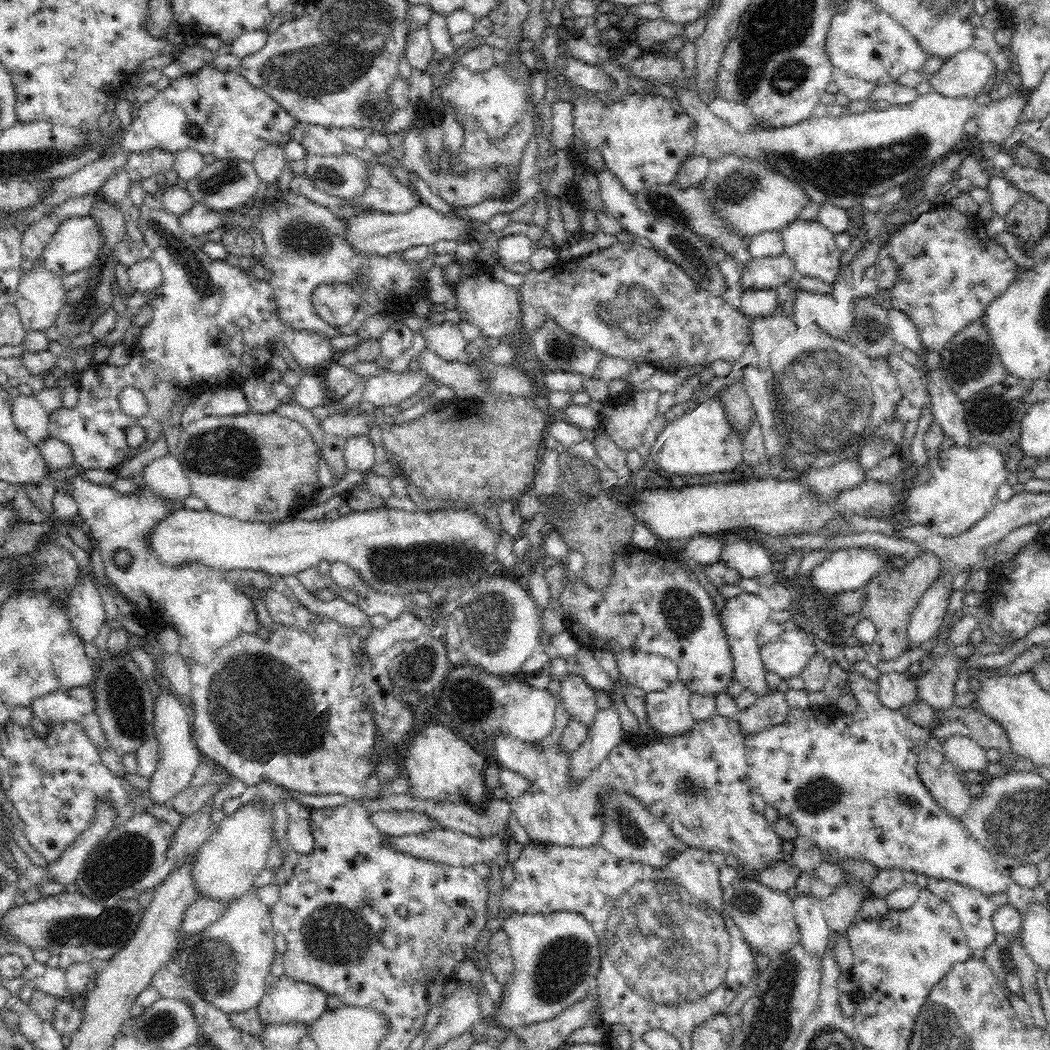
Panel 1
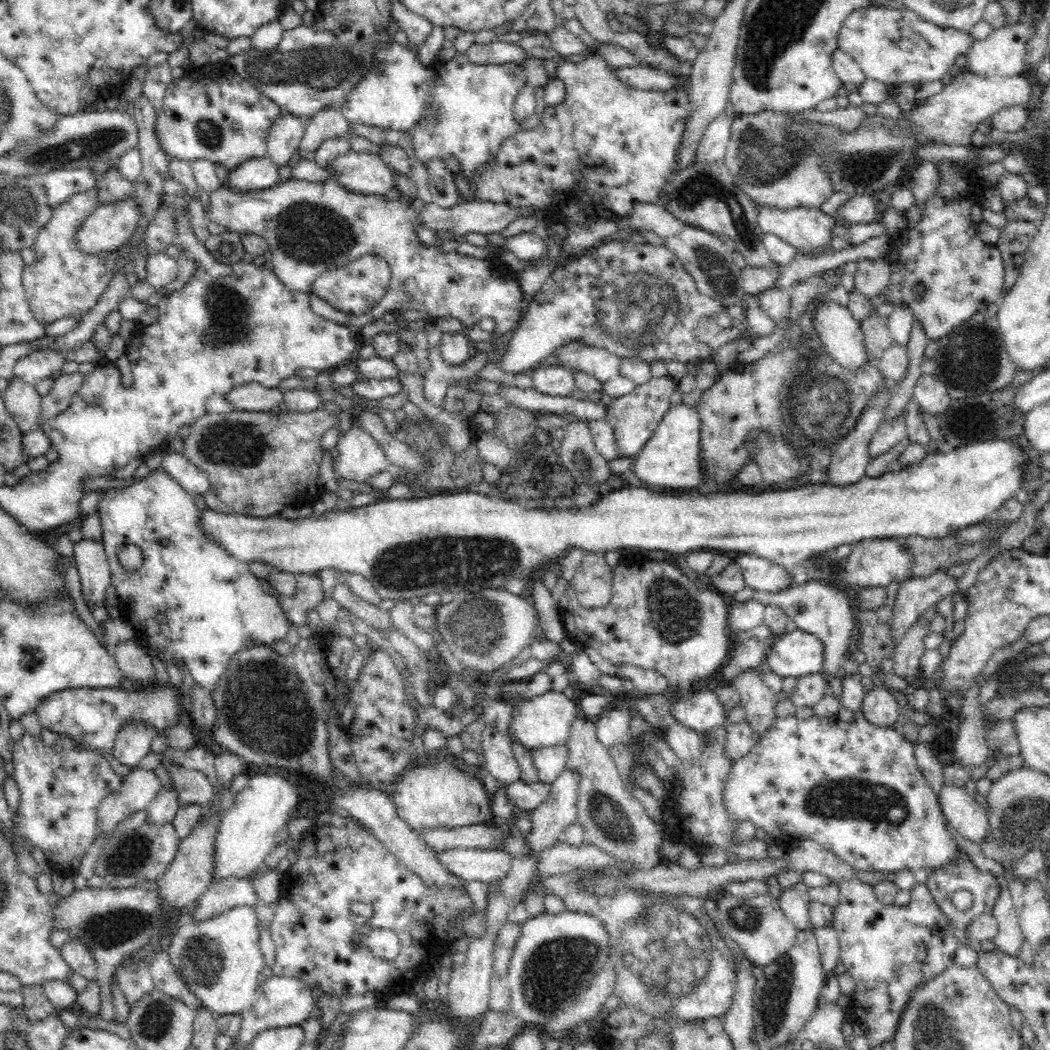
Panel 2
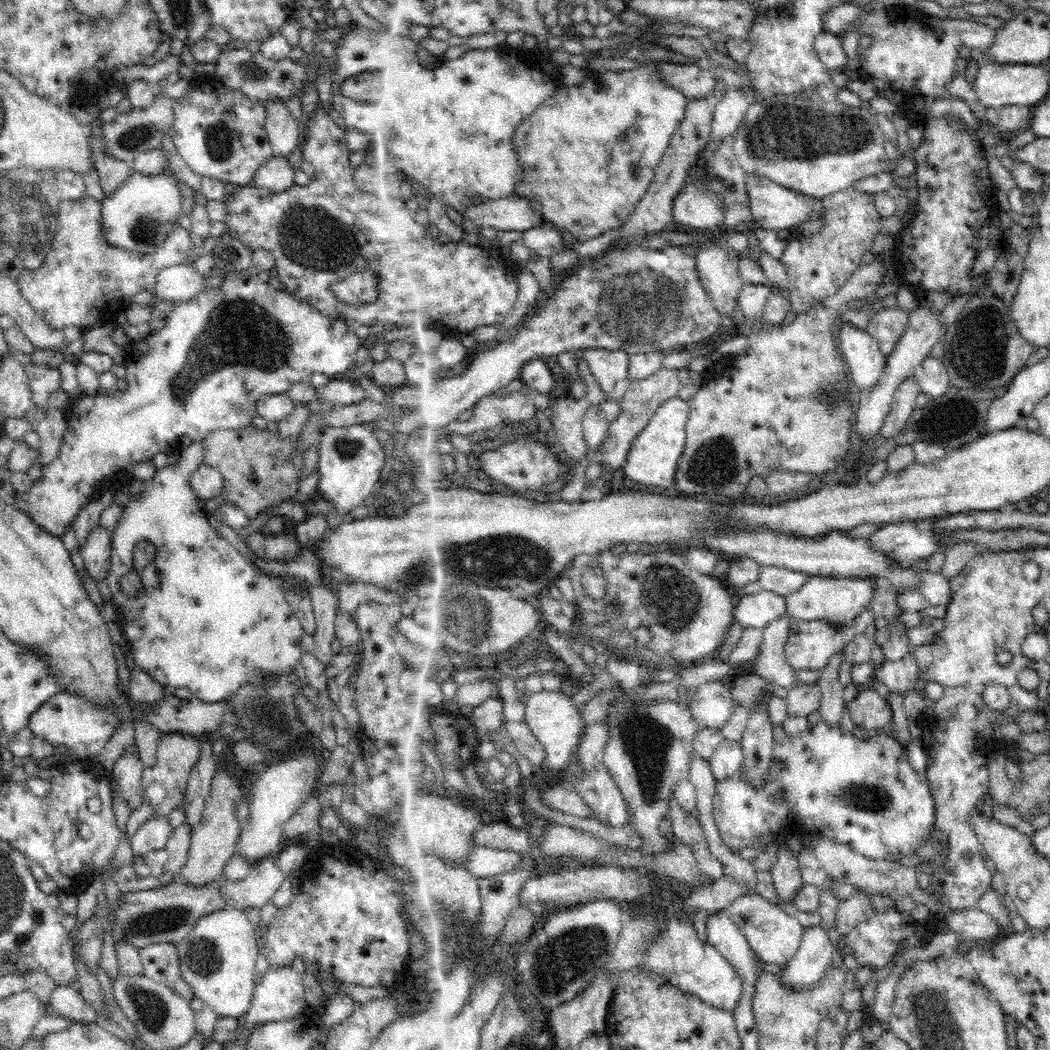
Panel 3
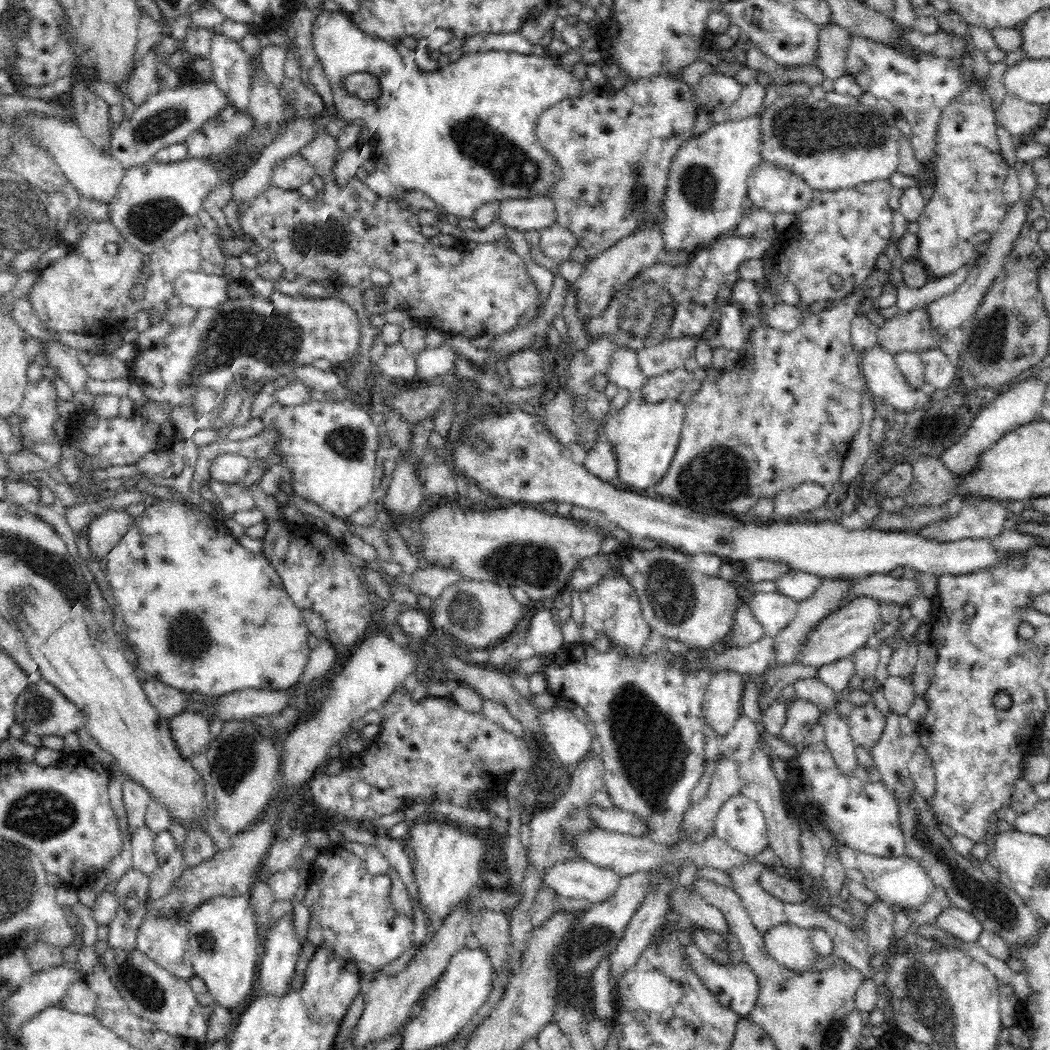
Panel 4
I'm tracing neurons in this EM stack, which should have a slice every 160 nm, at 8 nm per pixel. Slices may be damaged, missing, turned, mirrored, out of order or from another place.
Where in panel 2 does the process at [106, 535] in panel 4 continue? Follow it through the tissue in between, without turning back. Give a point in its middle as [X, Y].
[90, 555]

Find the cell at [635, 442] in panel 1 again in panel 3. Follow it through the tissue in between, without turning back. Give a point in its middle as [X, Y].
[645, 395]

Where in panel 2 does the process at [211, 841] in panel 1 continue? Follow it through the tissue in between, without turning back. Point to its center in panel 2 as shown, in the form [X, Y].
[249, 832]

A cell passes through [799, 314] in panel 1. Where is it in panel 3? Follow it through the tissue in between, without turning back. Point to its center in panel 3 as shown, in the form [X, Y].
[867, 362]

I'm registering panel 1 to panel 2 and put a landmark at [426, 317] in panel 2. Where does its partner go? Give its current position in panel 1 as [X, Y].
[419, 323]

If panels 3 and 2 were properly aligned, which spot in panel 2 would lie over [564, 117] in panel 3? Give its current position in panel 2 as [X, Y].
[564, 122]

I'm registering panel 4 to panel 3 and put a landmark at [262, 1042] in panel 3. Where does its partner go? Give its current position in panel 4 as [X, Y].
[265, 1032]

